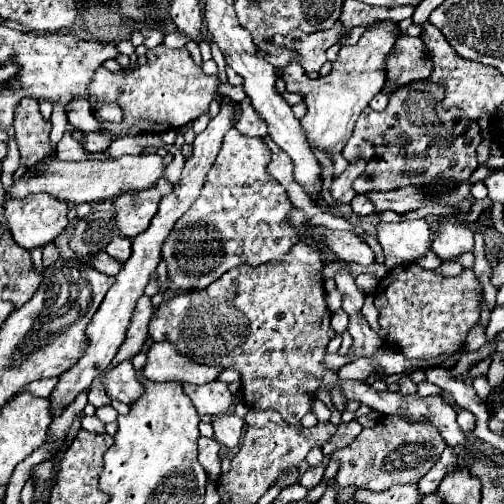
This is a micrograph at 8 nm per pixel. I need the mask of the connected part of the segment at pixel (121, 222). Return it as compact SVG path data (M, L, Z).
M161 178L155 186L143 192L121 194L115 200L115 222L119 226L119 232L127 238L135 238L143 230L147 230L151 216L155 216L155 212L159 210L159 200L167 196L171 188L173 184Z

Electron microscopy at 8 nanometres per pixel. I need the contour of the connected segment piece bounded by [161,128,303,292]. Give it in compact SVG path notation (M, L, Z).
M231 128L223 148L207 174L207 182L195 200L193 220L183 218L181 230L173 228L161 252L167 264L171 288L177 292L201 290L239 264L265 264L281 260L301 236L301 226L289 220L293 204L285 188L267 174L271 150L261 138L249 138Z

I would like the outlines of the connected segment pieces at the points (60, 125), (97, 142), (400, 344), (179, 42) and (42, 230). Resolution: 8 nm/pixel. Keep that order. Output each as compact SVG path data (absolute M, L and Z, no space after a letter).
M57 106L53 108L53 116L51 116L51 146L53 148L63 138L65 130L67 130L67 114L63 112L61 106Z
M87 134L83 148L89 152L103 152L111 144L109 136L99 136L99 134Z
M401 264L387 272L375 290L379 310L379 338L405 358L435 358L461 352L469 330L479 322L483 286L475 272L465 268L459 276L443 276L415 264Z
M167 32L163 44L169 46L169 48L183 48L187 44L187 40L185 40L185 36L181 32Z
M31 194L21 200L7 196L3 202L3 208L5 208L5 218L9 222L15 242L25 250L53 242L55 236L59 236L61 230L67 226L67 204L47 194Z

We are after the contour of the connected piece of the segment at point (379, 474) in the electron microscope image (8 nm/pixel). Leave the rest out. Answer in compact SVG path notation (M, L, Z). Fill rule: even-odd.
M404 421L404 424L375 424L373 428L361 430L361 434L345 448L331 452L331 460L339 462L339 472L335 476L337 484L355 484L355 488L367 490L387 490L395 484L417 484L419 478L439 460L445 440L439 436L437 428L426 422Z

